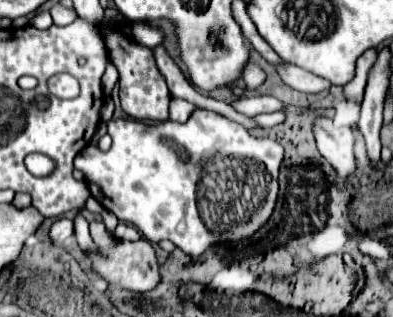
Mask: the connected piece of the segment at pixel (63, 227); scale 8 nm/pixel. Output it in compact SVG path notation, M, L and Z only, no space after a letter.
M66 218L56 220L56 222L50 226L50 230L48 230L48 238L50 238L50 242L56 244L56 246L62 246L64 240L68 240L72 234L74 234L72 220L66 220Z

